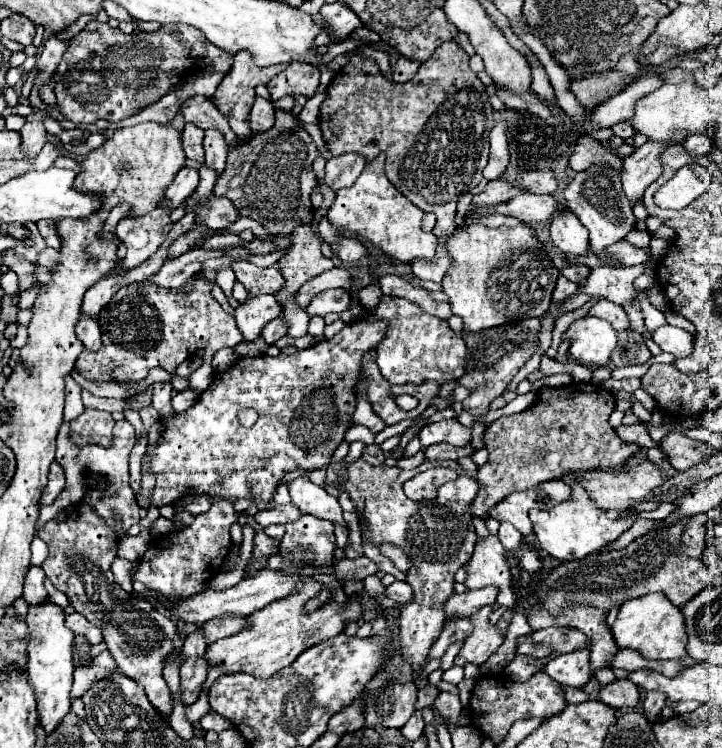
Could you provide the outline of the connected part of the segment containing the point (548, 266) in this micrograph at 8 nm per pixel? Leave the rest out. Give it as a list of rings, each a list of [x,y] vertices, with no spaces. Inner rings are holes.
[[[492,214],[486,218],[466,218],[464,230],[456,230],[448,238],[446,248],[454,258],[454,270],[450,270],[450,274],[446,274],[446,278],[442,280],[442,290],[450,298],[452,314],[462,318],[464,322],[462,334],[476,334],[488,328],[508,324],[512,320],[534,318],[548,312],[558,270],[544,252],[542,244],[538,244],[534,230],[528,224],[500,214]]]

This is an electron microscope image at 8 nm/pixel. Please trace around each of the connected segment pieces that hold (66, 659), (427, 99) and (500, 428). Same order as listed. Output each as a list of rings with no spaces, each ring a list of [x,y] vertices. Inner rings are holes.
[[[46,602],[42,606],[30,606],[26,614],[26,624],[30,632],[26,674],[30,682],[34,682],[40,722],[44,730],[50,732],[70,710],[70,688],[72,688],[72,672],[74,672],[74,664],[72,664],[74,634],[70,634],[70,630],[64,626],[64,610],[52,602]]]
[[[442,42],[434,54],[420,64],[416,76],[404,84],[388,80],[374,58],[354,54],[348,64],[336,72],[334,82],[326,90],[326,100],[320,106],[320,128],[326,148],[338,156],[346,152],[358,152],[368,160],[378,152],[386,152],[386,176],[388,180],[420,210],[436,216],[434,234],[450,236],[456,230],[456,204],[464,192],[470,192],[480,180],[482,170],[488,164],[488,134],[494,126],[492,104],[486,94],[486,86],[476,72],[468,66],[468,54],[456,42]]]
[[[572,382],[562,388],[542,388],[534,406],[492,422],[484,432],[484,446],[490,458],[478,470],[480,490],[470,512],[486,518],[494,502],[504,500],[510,492],[528,490],[568,472],[614,470],[614,466],[622,466],[638,446],[624,444],[610,428],[608,416],[614,408],[616,398],[610,390],[592,382]],[[538,450],[546,450],[546,454],[540,456]]]

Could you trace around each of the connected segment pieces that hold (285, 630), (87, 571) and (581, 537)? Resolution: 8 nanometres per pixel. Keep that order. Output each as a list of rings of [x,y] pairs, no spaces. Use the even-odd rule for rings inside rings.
[[[304,578],[302,586],[298,586],[296,594],[290,598],[282,598],[256,614],[248,616],[248,626],[242,628],[238,634],[222,638],[208,646],[206,660],[212,666],[220,666],[224,662],[224,670],[230,672],[246,672],[254,678],[270,678],[276,670],[292,664],[306,646],[312,646],[314,642],[322,642],[322,638],[332,638],[334,634],[340,634],[344,630],[344,624],[350,620],[358,620],[362,616],[362,606],[358,600],[348,602],[346,606],[336,604],[330,600],[326,606],[318,608],[314,614],[304,614],[302,606],[306,600],[318,594],[322,584],[318,584],[314,578]]]
[[[88,504],[70,506],[68,510],[70,516],[66,522],[56,524],[52,520],[38,530],[38,536],[50,546],[50,554],[42,562],[42,570],[46,572],[46,578],[70,598],[74,610],[102,630],[118,672],[136,680],[146,690],[152,706],[168,716],[172,712],[172,696],[166,680],[162,678],[162,668],[166,658],[174,652],[176,624],[158,614],[146,600],[138,600],[124,592],[118,584],[108,588],[108,578],[114,578],[110,564],[116,558],[118,538],[98,522],[98,516]]]
[[[574,494],[572,498],[556,504],[554,508],[548,510],[530,510],[530,520],[534,526],[534,534],[538,536],[538,542],[542,550],[546,550],[550,556],[558,560],[578,560],[590,552],[598,552],[604,546],[612,544],[626,532],[636,516],[620,518],[620,520],[610,520],[604,510],[600,510],[594,500],[588,498],[588,494]]]

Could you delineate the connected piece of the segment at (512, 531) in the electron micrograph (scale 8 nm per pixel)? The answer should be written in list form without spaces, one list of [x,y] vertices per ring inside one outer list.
[[[510,522],[500,524],[498,538],[500,538],[502,546],[506,546],[506,550],[516,550],[520,546],[520,542],[522,542],[522,534]]]

